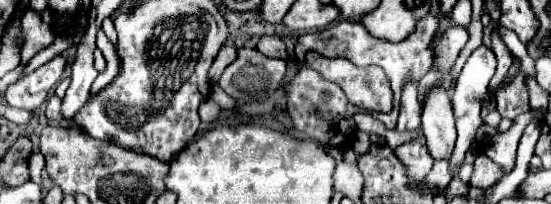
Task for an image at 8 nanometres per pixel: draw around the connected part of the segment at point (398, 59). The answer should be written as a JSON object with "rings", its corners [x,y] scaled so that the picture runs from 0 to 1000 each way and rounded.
{"rings":[[[770,78],[759,98],[755,147],[733,186],[730,206],[693,206],[686,186],[675,186],[672,167],[664,167],[664,147],[657,147],[653,108],[632,108],[621,98],[603,137],[592,137],[584,157],[566,157],[566,167],[552,167],[541,186],[537,225],[534,225],[534,265],[537,294],[548,304],[552,265],[563,255],[577,255],[592,284],[632,284],[635,304],[642,304],[646,324],[668,324],[668,314],[682,314],[693,324],[693,343],[701,353],[704,392],[711,402],[711,451],[715,451],[715,529],[704,559],[690,559],[690,588],[697,598],[701,627],[715,637],[719,627],[719,588],[722,588],[722,520],[726,520],[726,451],[730,451],[730,402],[737,402],[737,382],[766,382],[777,343],[780,343],[780,304],[784,304],[784,206],[795,147],[795,88],[791,78]]]}

